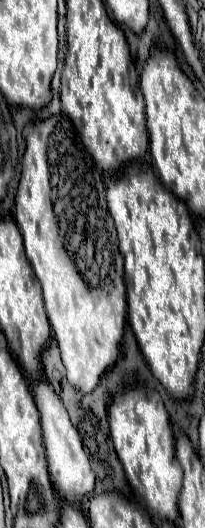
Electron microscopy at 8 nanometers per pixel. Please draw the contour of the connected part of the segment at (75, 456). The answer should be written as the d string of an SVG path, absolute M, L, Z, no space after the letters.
M41 375L33 381L33 397L41 415L41 429L43 429L43 443L47 449L47 463L49 463L49 477L59 491L61 497L65 497L69 503L75 503L85 493L93 491L95 487L95 473L91 471L89 457L83 449L79 431L73 427L69 413L61 401L61 397L55 393L51 383Z

